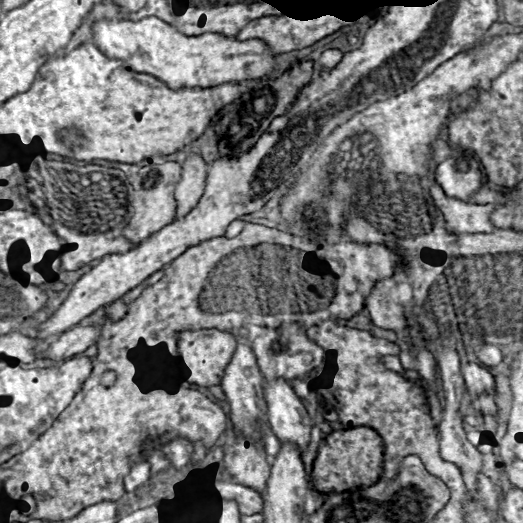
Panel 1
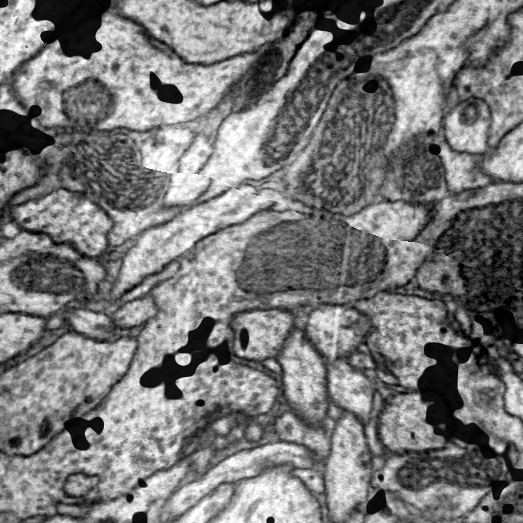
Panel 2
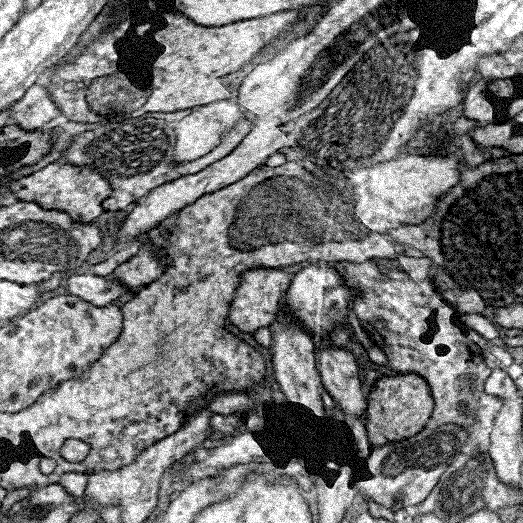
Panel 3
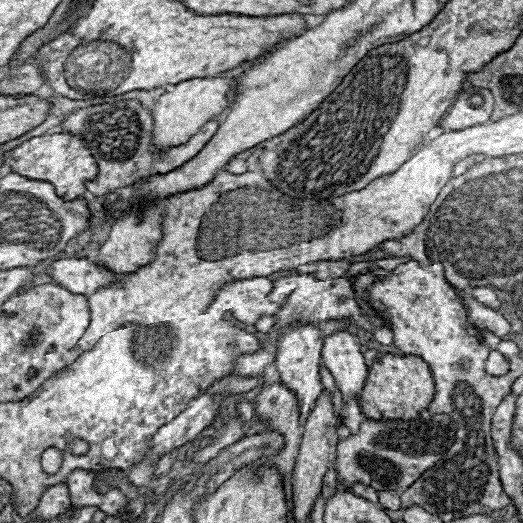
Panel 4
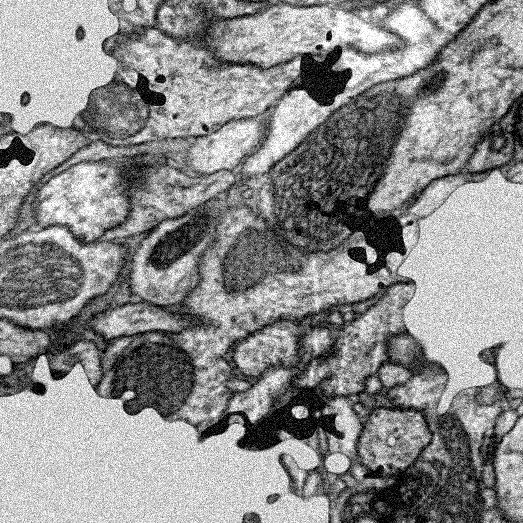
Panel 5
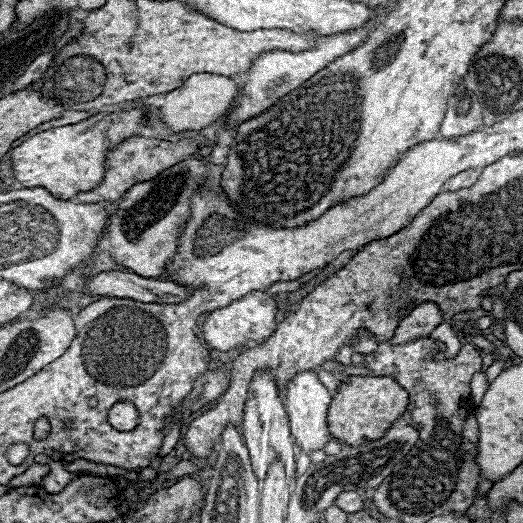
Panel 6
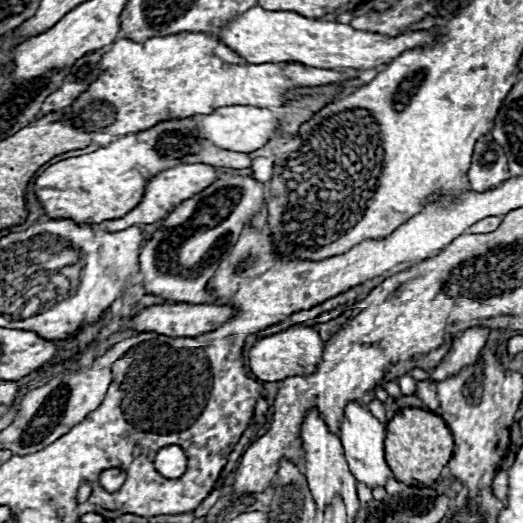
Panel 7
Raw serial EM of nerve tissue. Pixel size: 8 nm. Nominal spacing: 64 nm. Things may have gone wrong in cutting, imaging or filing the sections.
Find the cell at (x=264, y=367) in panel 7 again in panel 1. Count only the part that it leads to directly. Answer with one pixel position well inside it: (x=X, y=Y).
(x=205, y=354)

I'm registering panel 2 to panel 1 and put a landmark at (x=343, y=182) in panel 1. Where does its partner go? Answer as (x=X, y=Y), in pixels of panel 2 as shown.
(x=355, y=140)

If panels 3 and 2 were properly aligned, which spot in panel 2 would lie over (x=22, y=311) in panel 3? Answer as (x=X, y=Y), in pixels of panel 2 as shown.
(x=35, y=349)

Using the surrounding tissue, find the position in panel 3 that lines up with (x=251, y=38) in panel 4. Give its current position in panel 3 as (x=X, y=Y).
(x=260, y=42)

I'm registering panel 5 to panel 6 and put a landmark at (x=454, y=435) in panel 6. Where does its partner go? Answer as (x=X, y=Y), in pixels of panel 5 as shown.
(x=469, y=482)

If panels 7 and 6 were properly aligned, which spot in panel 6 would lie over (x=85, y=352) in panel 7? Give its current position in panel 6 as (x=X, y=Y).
(x=68, y=306)

